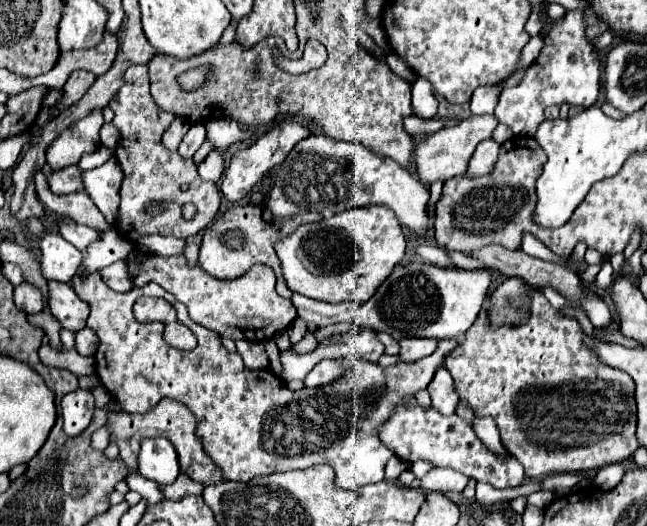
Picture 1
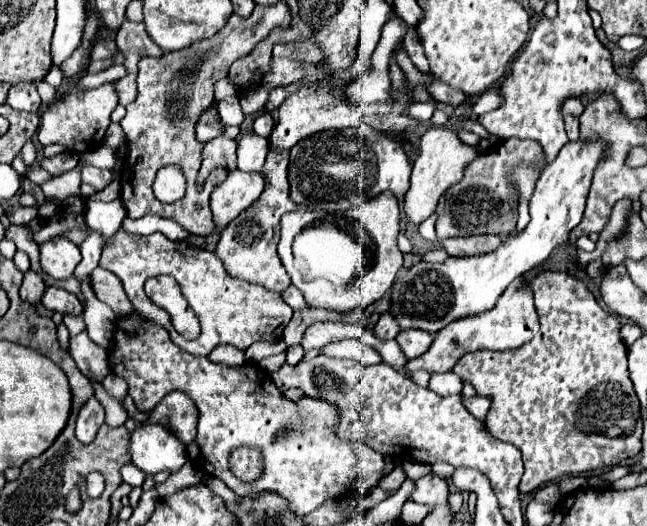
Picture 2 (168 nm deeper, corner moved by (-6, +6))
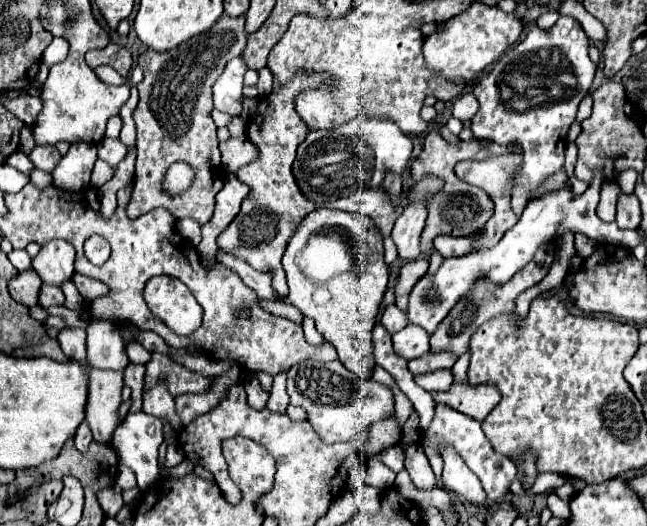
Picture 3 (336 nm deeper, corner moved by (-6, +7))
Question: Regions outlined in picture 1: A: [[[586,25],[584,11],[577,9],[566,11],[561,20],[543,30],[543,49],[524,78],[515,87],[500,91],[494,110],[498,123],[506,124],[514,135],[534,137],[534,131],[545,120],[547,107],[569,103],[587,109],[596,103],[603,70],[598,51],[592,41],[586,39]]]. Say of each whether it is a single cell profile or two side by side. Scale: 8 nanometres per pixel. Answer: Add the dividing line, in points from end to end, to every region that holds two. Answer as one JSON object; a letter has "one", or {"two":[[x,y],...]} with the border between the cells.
{"A":"one"}

